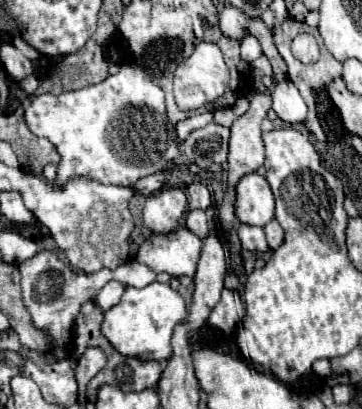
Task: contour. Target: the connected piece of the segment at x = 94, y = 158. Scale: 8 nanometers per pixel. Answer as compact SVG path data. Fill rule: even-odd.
M123 65L117 75L109 75L105 81L83 87L79 91L33 97L31 105L25 111L25 119L29 129L35 135L49 139L61 155L53 187L63 187L71 177L89 177L103 185L133 187L137 179L163 171L179 155L177 137L165 115L163 89L133 65Z

